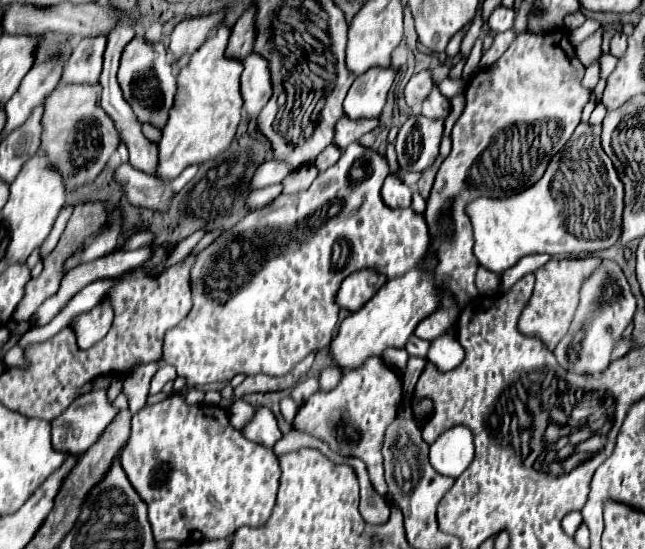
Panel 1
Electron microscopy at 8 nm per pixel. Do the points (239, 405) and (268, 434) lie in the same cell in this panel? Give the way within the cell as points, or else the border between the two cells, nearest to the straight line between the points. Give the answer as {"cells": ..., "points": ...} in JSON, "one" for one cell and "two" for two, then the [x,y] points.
{"cells":"two","points":[[239,429],[242,429],[244,427],[244,424],[246,424],[246,422],[248,422],[248,420],[252,418],[255,412],[255,407]]}

